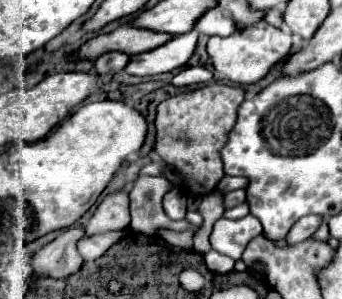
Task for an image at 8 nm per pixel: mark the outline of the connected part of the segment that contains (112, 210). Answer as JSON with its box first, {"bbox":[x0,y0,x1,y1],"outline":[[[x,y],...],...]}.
{"bbox":[84,191,130,237],"outline":[[[118,191],[116,195],[104,197],[104,201],[98,205],[96,213],[84,225],[84,237],[106,231],[124,231],[128,225],[130,225],[128,193]]]}

